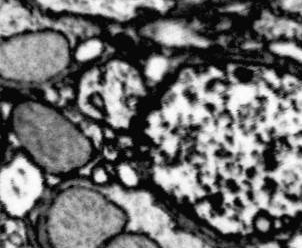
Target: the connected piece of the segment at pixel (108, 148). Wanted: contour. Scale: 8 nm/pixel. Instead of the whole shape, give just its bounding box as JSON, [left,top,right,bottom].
[100,142,120,162]

